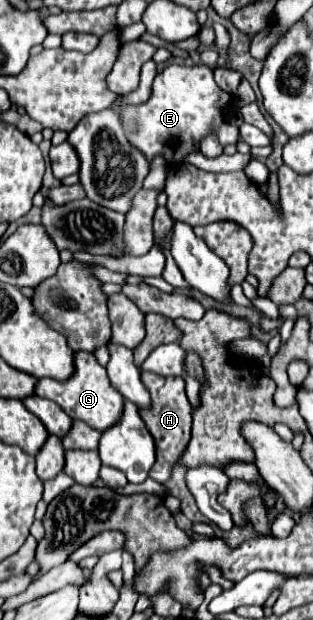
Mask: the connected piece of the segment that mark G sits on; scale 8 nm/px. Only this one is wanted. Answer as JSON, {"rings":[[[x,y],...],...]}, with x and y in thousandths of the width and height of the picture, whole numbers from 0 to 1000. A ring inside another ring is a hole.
{"rings":[[[246,566],[240,569],[240,602],[214,615],[176,611],[125,611],[112,624],[112,637],[176,647],[220,673],[240,679],[272,679],[284,689],[310,695],[342,695],[355,685],[387,679],[393,673],[393,637],[348,618],[335,592],[323,592],[297,569]]]}

